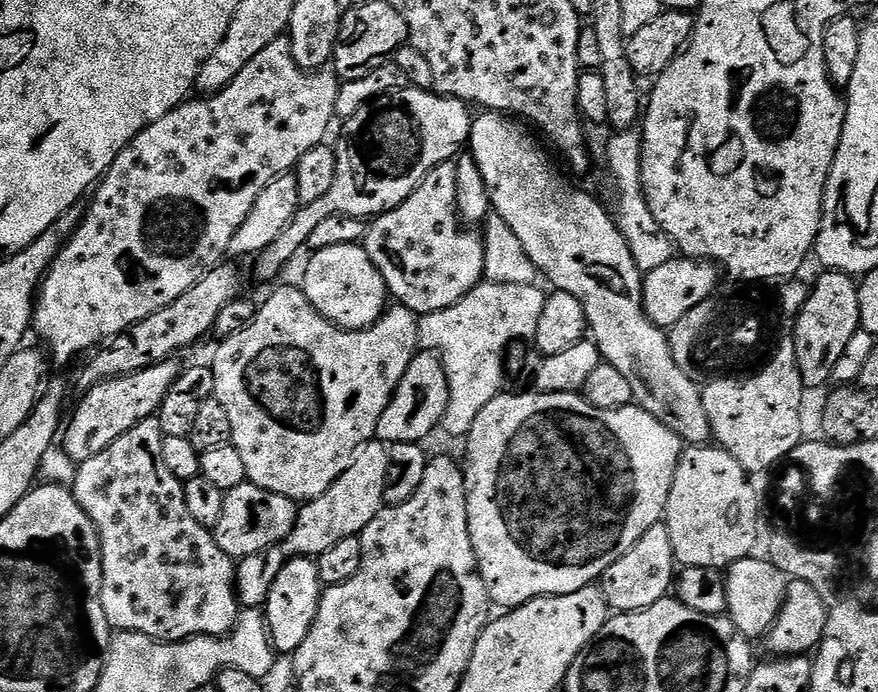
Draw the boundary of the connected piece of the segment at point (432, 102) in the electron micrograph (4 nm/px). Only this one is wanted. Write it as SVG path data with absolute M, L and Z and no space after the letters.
M405 86L387 96L381 96L372 101L371 104L363 104L360 109L351 116L349 120L343 121L344 133L340 136L340 141L334 144L336 150L336 173L334 174L334 186L330 186L330 191L326 194L326 198L318 198L318 202L310 202L303 205L296 212L296 217L290 222L290 226L286 226L286 230L282 234L278 234L278 238L274 238L274 242L270 242L270 246L265 252L260 253L255 257L254 264L256 264L256 272L264 280L272 280L300 251L305 251L310 234L314 234L314 230L318 230L318 226L322 226L322 222L333 220L335 216L342 216L349 220L367 221L369 218L380 216L384 212L394 210L406 198L410 198L410 194L418 187L426 178L426 174L431 168L437 168L440 164L447 164L455 161L461 155L462 149L469 143L469 136L471 134L472 122L474 119L469 105L462 100L454 100L446 96L437 94L432 90L425 90L423 88L414 88Z

